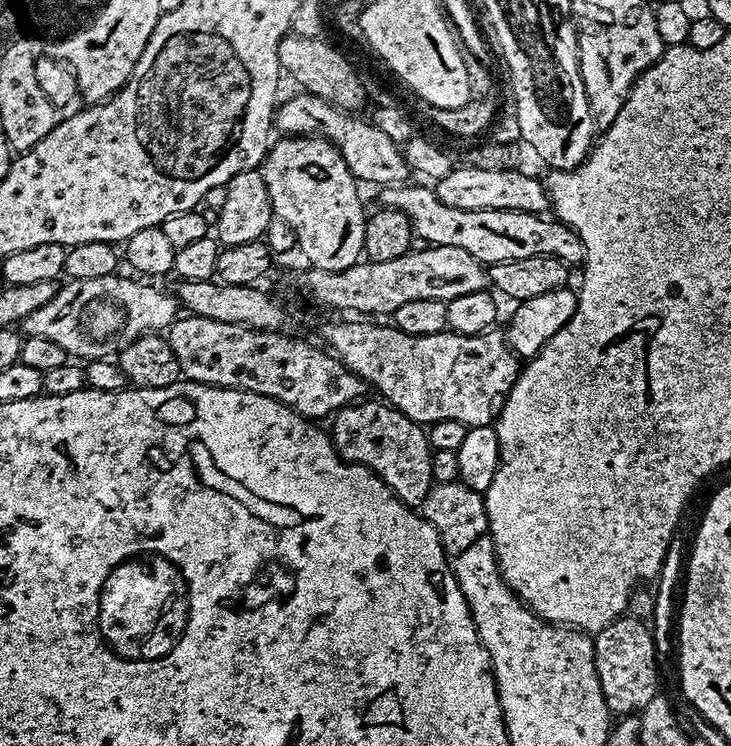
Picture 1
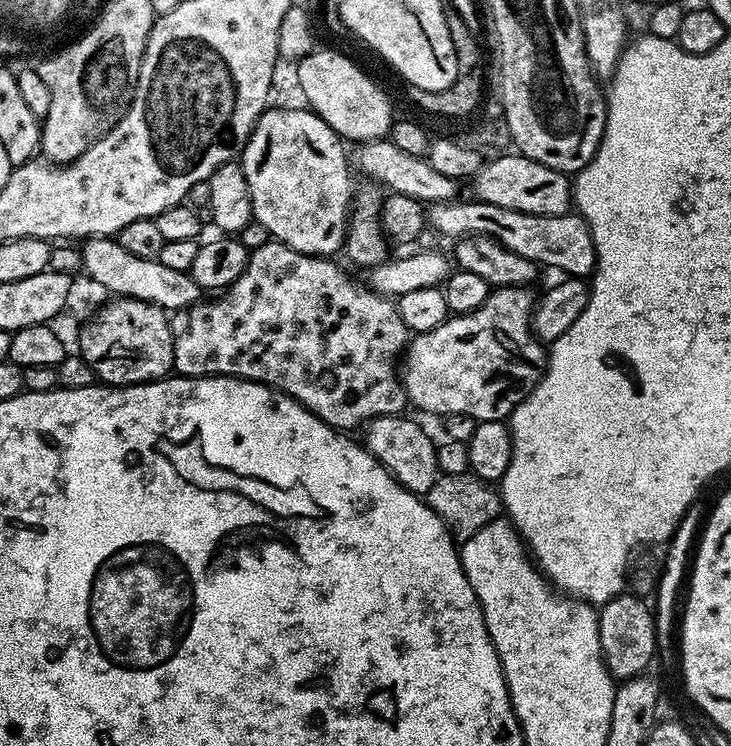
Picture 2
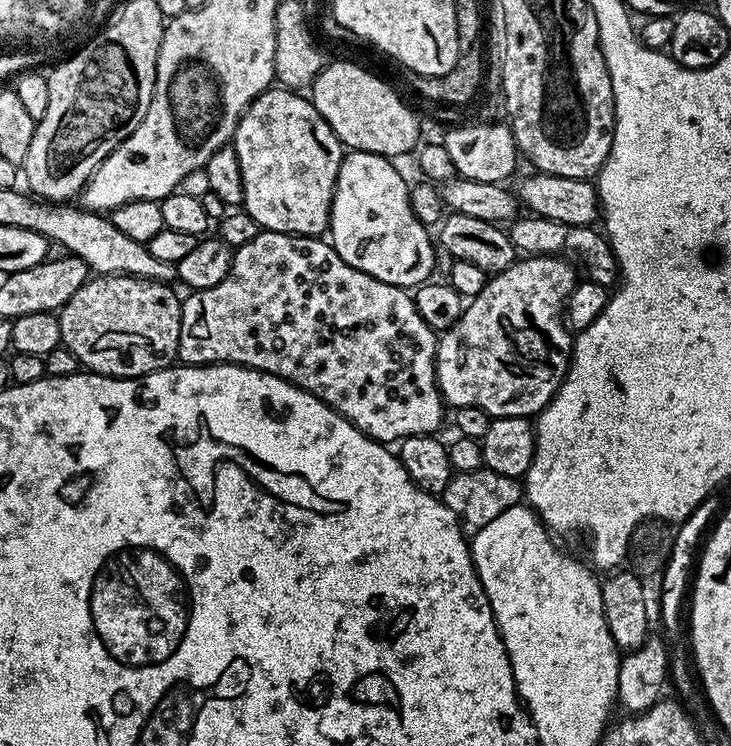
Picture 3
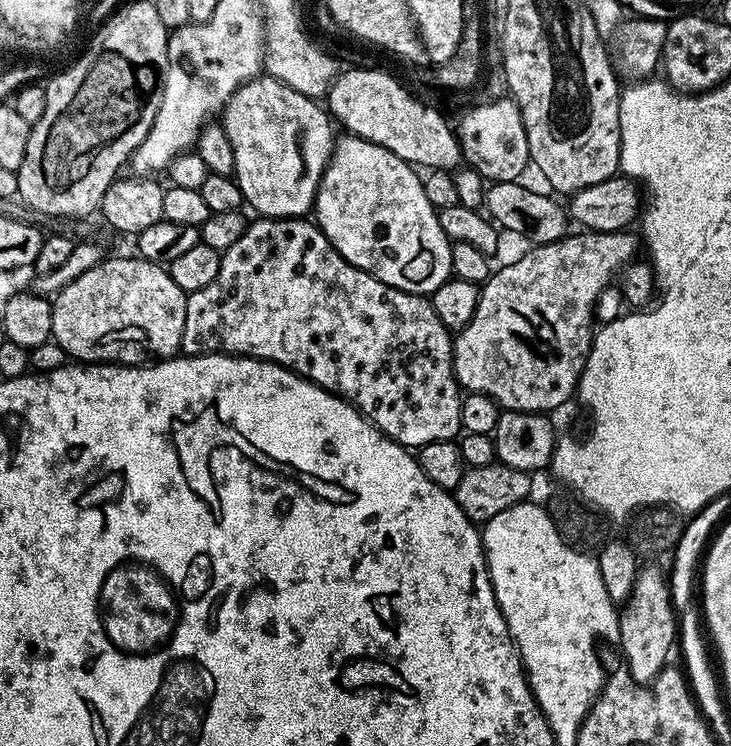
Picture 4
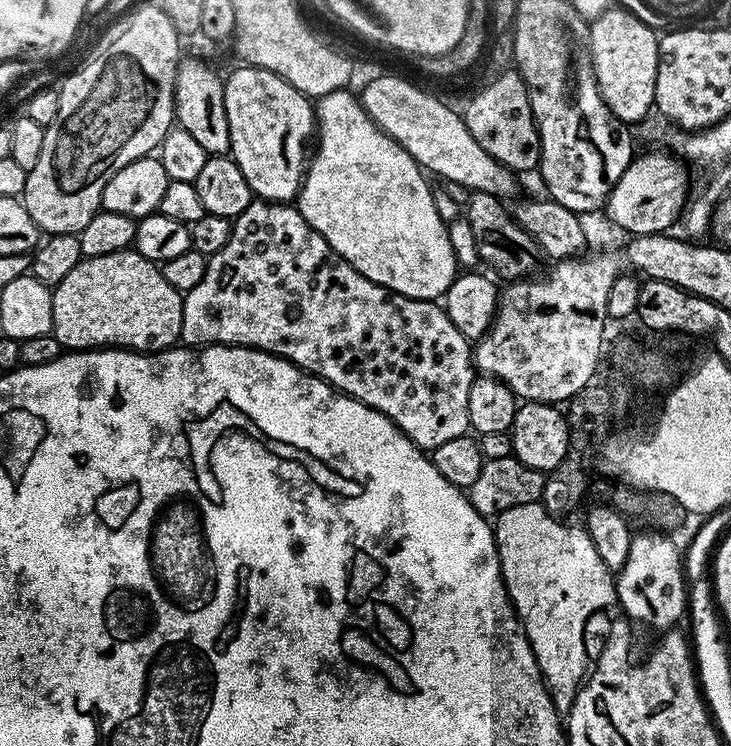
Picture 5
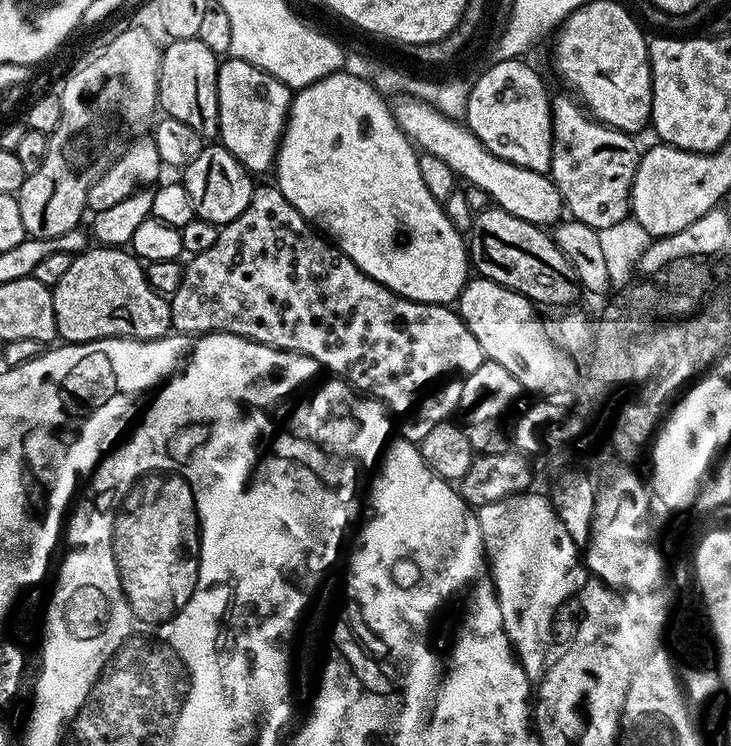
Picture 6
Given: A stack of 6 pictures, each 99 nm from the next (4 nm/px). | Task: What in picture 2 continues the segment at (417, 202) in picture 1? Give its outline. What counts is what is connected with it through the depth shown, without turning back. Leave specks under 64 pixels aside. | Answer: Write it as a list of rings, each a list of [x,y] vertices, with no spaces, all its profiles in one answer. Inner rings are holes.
[[[475,198],[469,204],[461,202],[433,204],[430,208],[430,224],[444,236],[461,238],[467,235],[486,235],[496,239],[506,250],[528,258],[545,268],[557,268],[565,277],[588,278],[596,271],[596,251],[588,223],[579,214],[566,216],[539,216],[518,210],[506,210],[502,206],[483,204]]]

